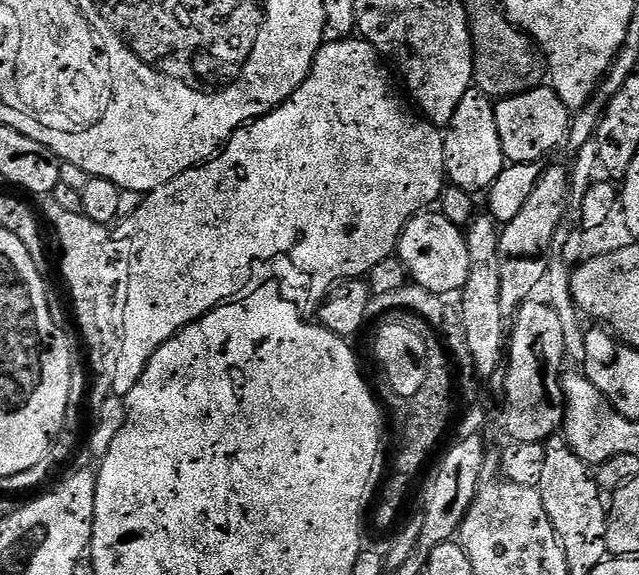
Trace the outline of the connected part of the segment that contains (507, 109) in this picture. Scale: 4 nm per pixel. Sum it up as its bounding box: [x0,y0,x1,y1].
[495,87,572,164]

